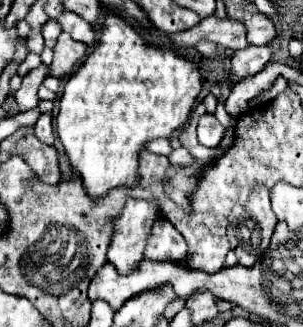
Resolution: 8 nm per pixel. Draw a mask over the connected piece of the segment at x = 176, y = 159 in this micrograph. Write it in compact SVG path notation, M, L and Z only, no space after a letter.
M179 147L169 155L169 161L171 161L171 165L191 165L195 161L195 157L185 147Z

